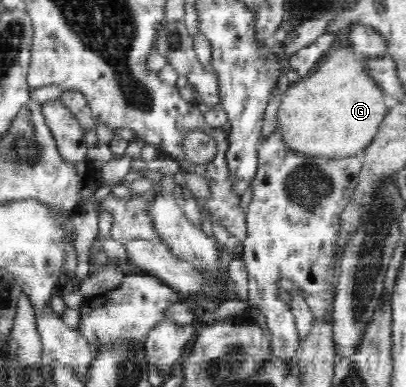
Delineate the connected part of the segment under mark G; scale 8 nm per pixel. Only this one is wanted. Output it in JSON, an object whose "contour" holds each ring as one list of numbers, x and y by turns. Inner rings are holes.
{"contour":[[342,36,311,74,289,84,278,109,278,129,291,152,303,157,326,157,337,160,356,155,359,150,365,150,374,140,389,109,384,91,362,68,362,59,365,57,363,53,354,51]]}

